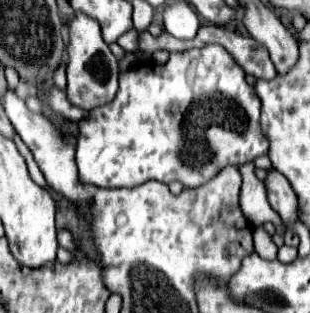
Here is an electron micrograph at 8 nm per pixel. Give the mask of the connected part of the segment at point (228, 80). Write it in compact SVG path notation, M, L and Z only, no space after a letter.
M207 45L203 49L187 49L183 53L171 53L169 61L165 65L155 65L155 63L135 63L127 71L119 73L119 91L113 101L95 107L89 111L89 115L81 121L77 121L77 167L79 175L85 183L97 185L97 187L137 187L145 181L161 181L161 183L171 183L171 181L181 181L185 187L199 187L207 183L211 177L215 177L223 167L227 165L241 165L241 163L251 163L257 155L267 153L267 137L261 135L259 131L259 99L253 93L253 87L245 81L245 71L233 61L233 57L221 47L221 45Z

